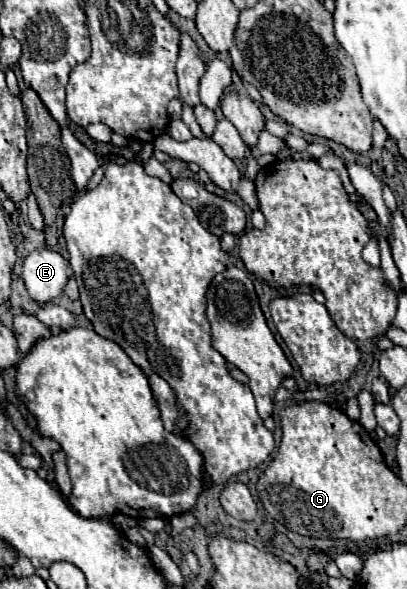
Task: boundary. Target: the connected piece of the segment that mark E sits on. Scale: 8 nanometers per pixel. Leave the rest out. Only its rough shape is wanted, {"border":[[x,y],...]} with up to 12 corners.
{"border":[[32,251],[22,267],[30,297],[42,305],[62,293],[68,261]]}

